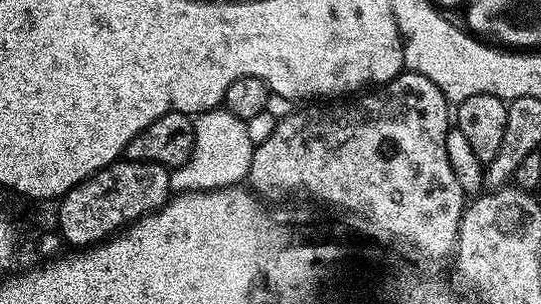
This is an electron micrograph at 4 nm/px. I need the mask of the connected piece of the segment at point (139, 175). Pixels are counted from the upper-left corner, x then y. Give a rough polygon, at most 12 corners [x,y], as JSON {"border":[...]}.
{"border":[[118,159],[60,198],[56,228],[98,244],[170,200],[170,170]]}

